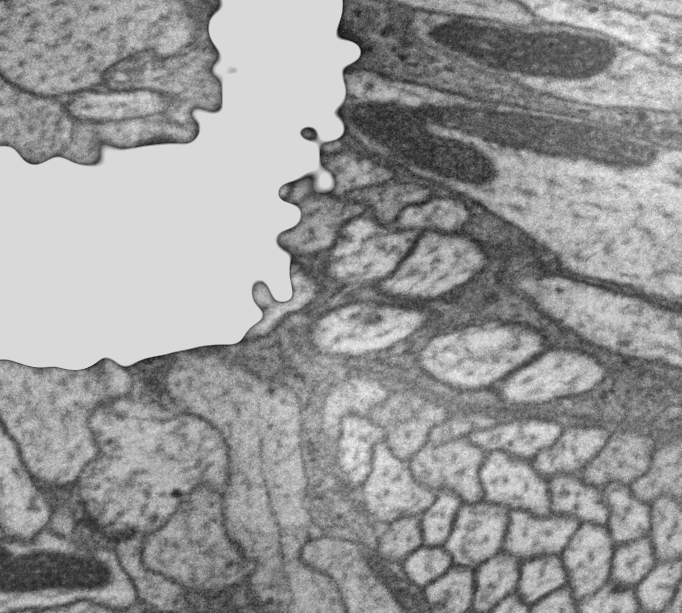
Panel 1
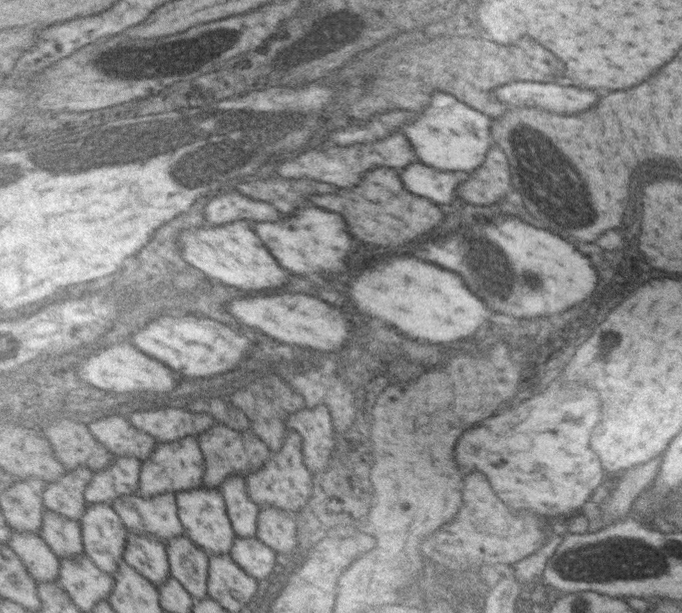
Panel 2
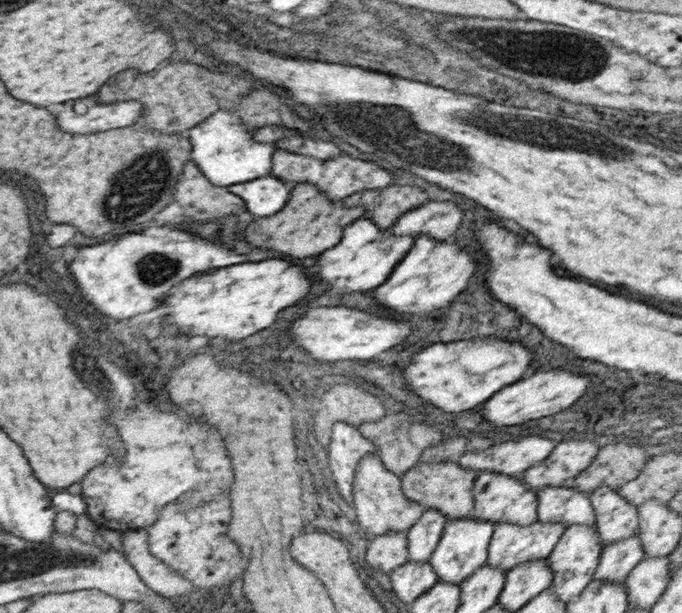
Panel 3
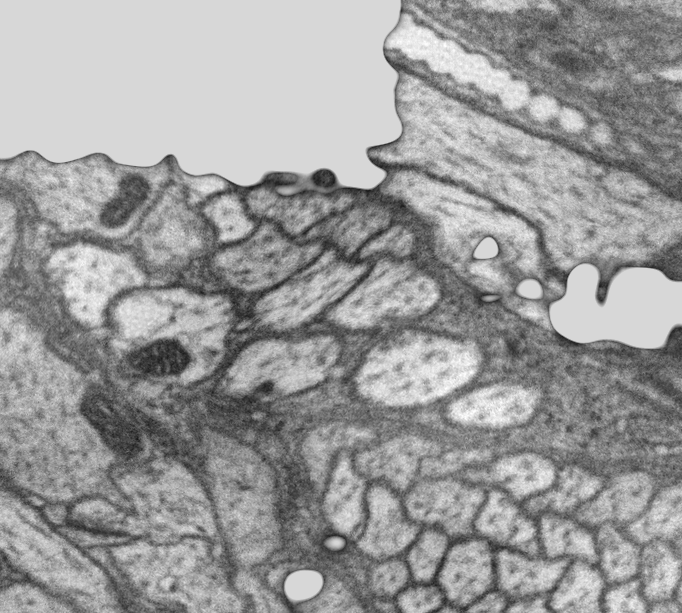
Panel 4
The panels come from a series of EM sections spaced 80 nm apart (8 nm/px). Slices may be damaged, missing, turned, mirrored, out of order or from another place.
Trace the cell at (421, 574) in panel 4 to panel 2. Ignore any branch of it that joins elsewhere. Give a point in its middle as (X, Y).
(240, 510)

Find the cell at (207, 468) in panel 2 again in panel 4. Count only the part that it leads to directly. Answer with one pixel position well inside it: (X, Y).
(449, 505)

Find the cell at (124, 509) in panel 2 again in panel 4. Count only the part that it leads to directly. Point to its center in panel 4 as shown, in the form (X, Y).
(518, 576)

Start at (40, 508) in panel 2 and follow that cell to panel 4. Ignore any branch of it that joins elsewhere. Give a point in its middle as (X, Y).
(661, 569)

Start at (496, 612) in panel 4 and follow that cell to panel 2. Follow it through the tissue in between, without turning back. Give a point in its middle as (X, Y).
(188, 564)

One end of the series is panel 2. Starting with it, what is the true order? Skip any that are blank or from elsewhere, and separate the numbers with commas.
2, 1, 3, 4

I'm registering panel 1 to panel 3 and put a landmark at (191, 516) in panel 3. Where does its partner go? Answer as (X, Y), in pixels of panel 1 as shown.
(188, 531)

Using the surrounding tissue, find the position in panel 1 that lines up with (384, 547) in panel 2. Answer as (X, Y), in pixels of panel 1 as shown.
(298, 553)

